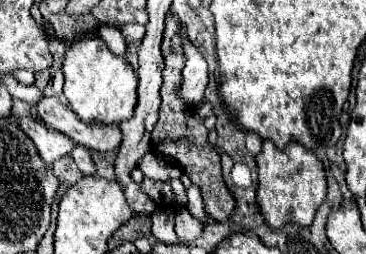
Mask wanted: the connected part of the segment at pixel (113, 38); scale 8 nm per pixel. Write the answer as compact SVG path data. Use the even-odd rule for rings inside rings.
M103 25L103 27L99 29L99 35L101 35L101 39L107 43L107 47L109 47L111 53L115 53L115 55L125 55L127 45L125 45L125 39L123 39L123 35L121 35L121 31L119 31L117 27Z

